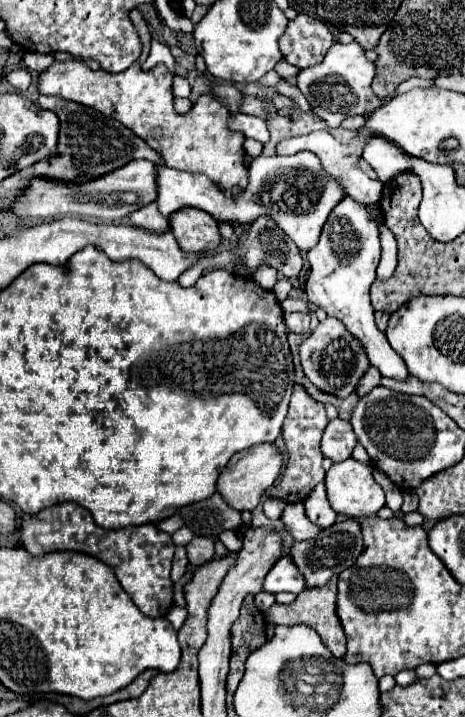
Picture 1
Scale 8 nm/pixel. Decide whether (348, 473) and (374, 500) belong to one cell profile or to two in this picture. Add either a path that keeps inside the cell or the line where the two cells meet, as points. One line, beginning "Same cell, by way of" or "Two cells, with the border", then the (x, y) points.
Same cell, by way of (370, 504)

